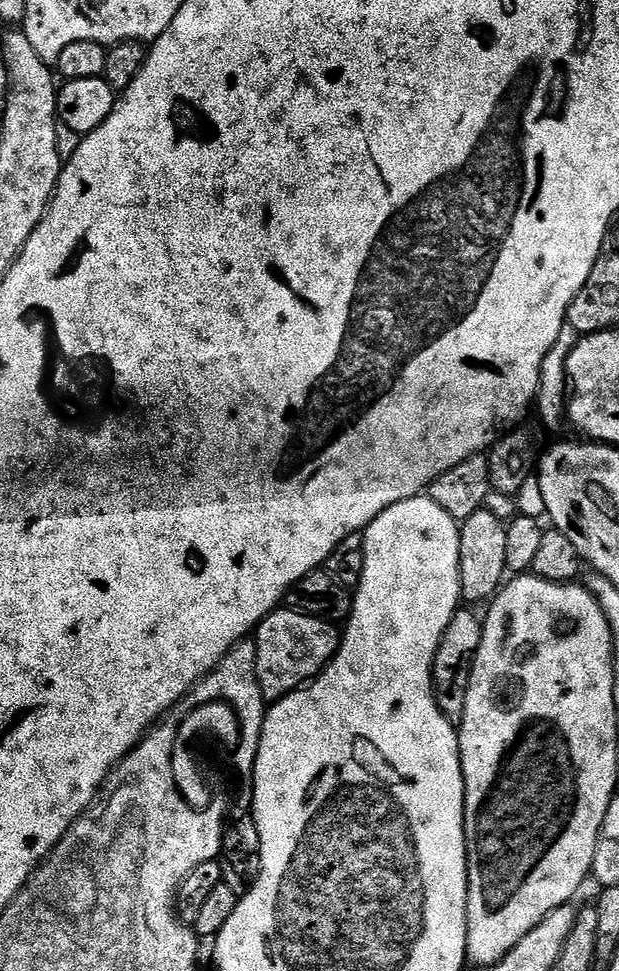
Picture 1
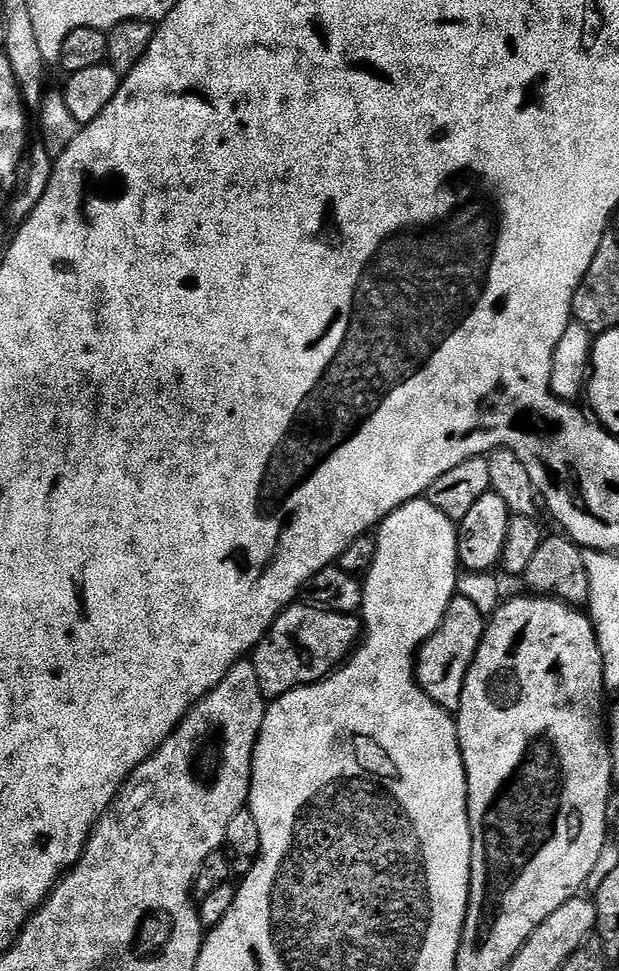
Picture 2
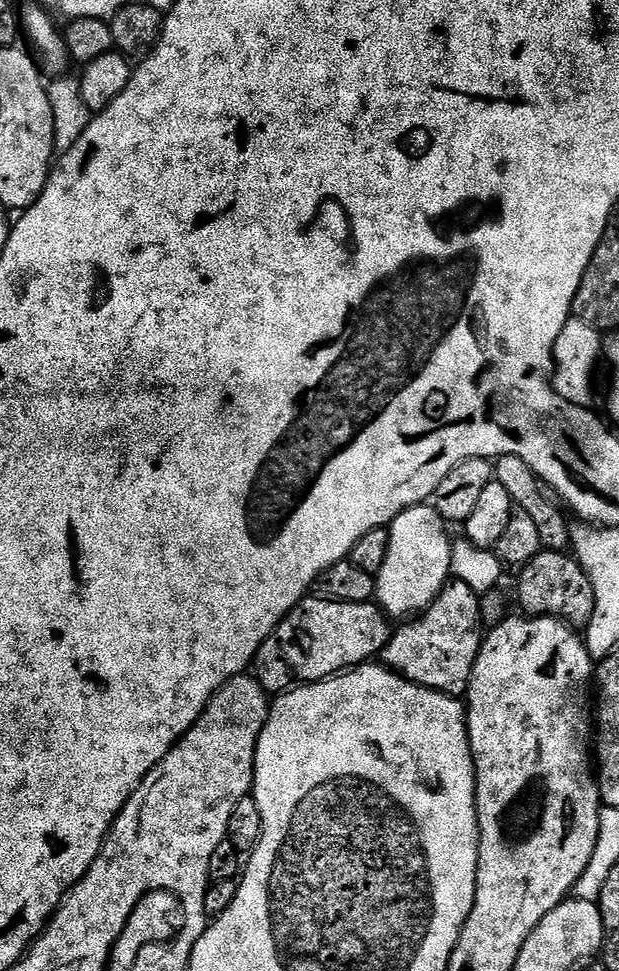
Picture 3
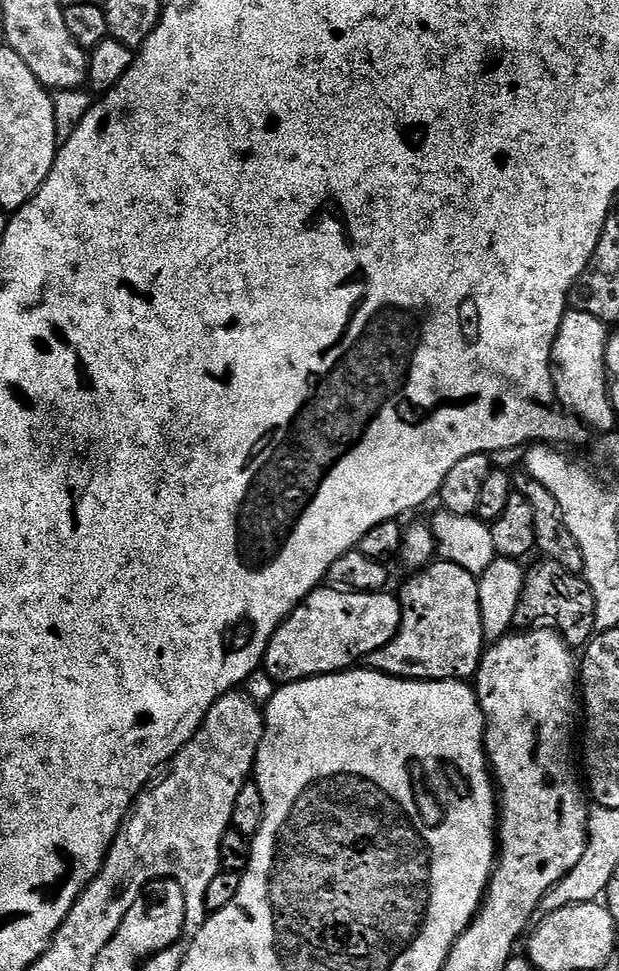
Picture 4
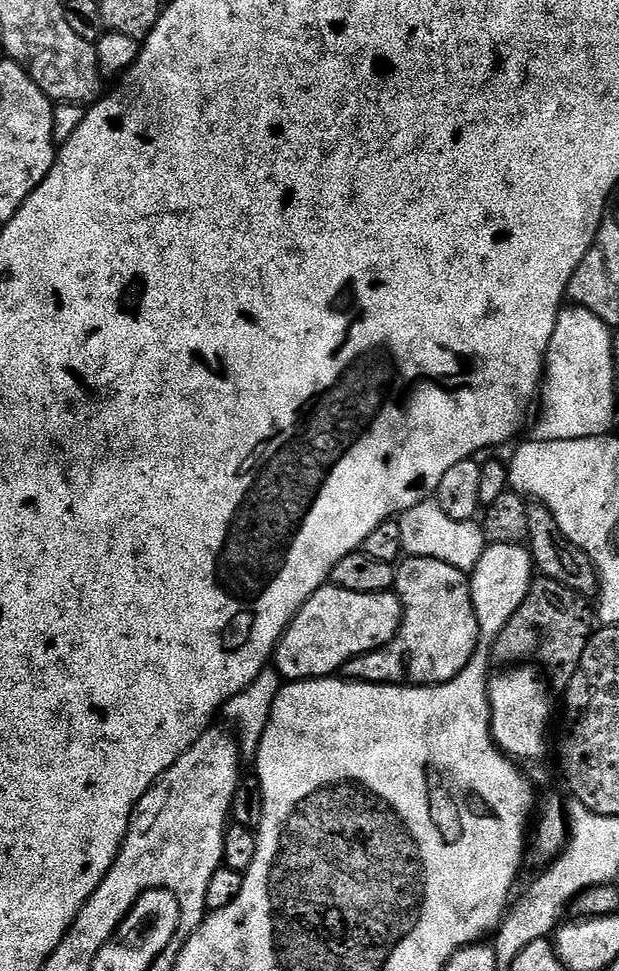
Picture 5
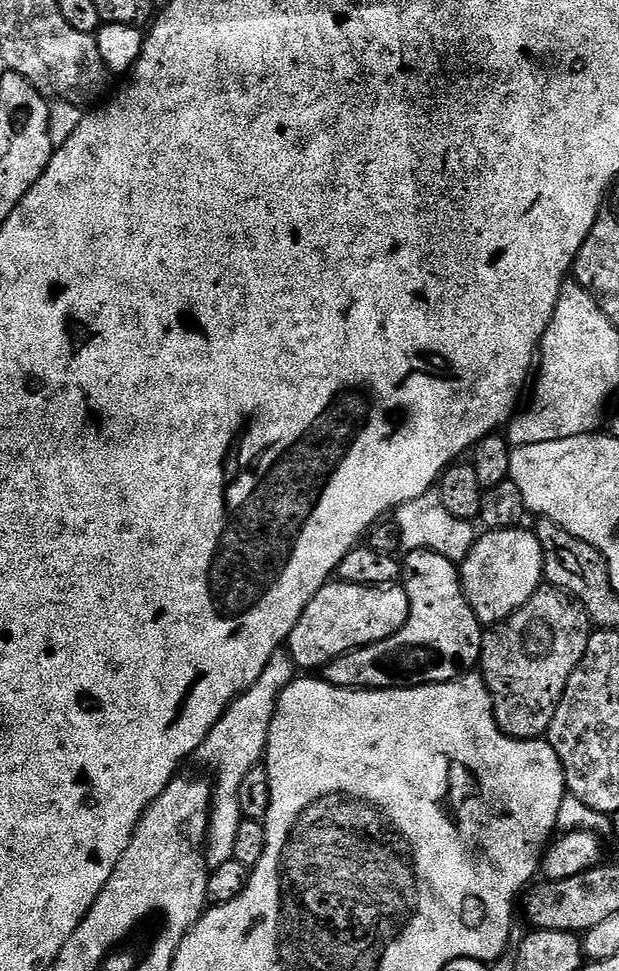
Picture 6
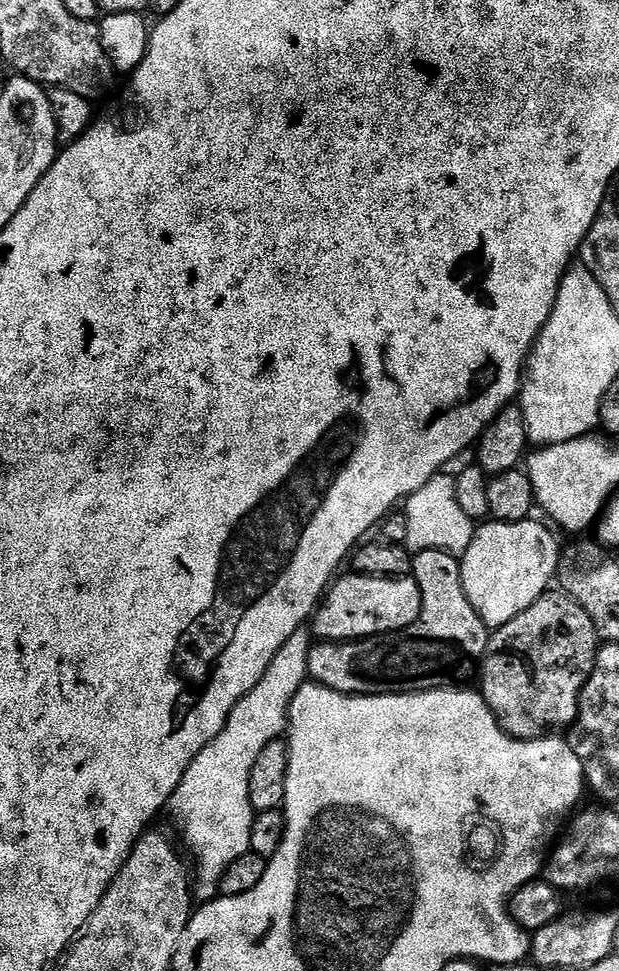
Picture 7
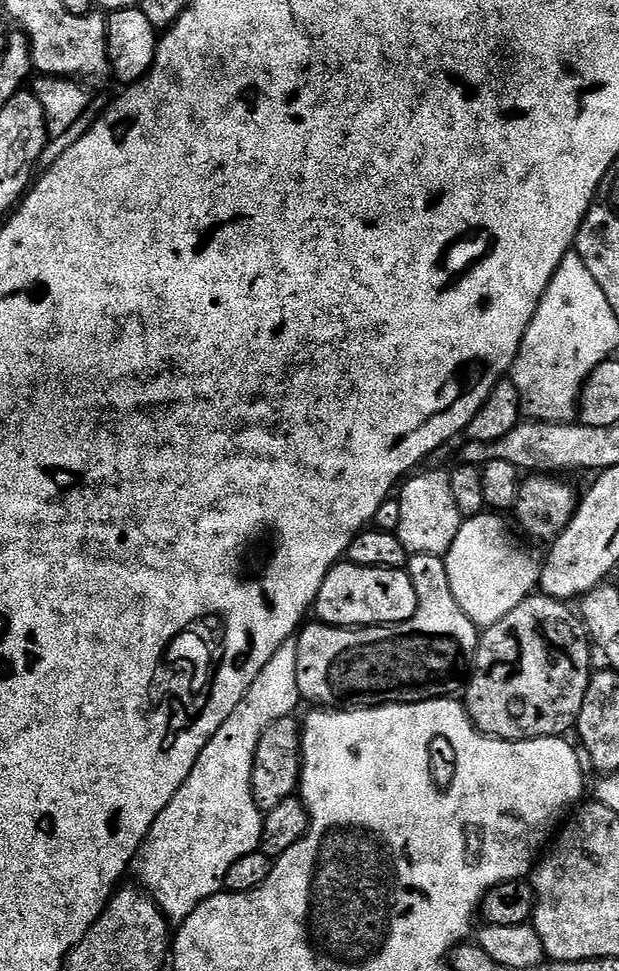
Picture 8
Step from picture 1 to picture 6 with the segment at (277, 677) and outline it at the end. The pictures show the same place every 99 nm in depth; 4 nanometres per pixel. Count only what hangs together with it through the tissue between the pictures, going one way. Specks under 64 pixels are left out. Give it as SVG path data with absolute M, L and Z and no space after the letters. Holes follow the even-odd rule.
M329 582L314 594L306 610L302 610L302 618L298 618L287 638L286 651L292 655L297 669L323 669L334 658L398 634L398 630L406 626L411 609L410 598L403 586L371 588Z

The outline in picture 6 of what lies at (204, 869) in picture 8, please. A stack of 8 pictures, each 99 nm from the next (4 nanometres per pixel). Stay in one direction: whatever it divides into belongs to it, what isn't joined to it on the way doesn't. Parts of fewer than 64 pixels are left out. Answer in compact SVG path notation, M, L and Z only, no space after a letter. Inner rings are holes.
M288 651L275 652L270 662L266 662L266 670L262 670L258 682L254 682L254 686L247 688L238 699L232 701L200 748L198 760L212 768L220 768L220 777L214 780L212 818L208 821L206 855L209 869L234 859L234 844L238 842L238 826L242 819L238 802L242 778L246 778L246 774L250 774L250 770L265 759L268 735L276 717L280 695L282 690L286 690L286 686L292 684L297 672L297 666Z

